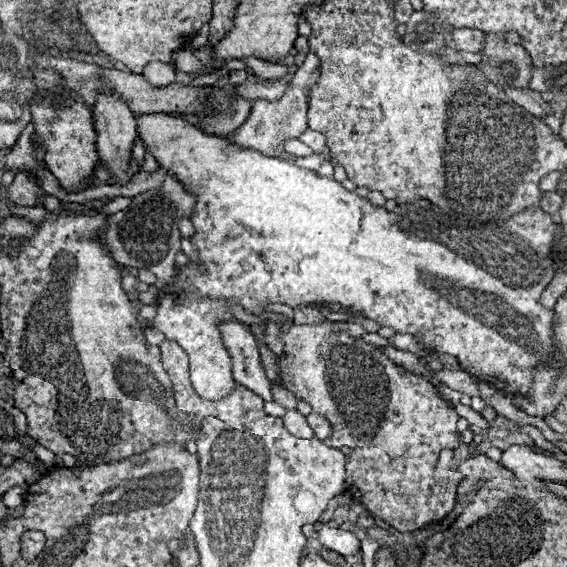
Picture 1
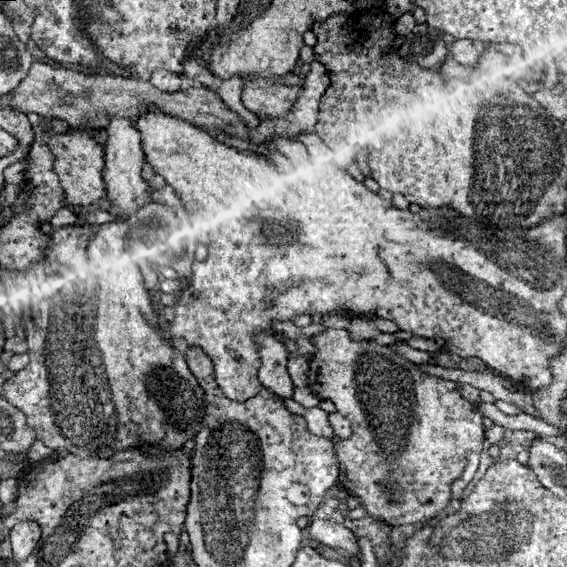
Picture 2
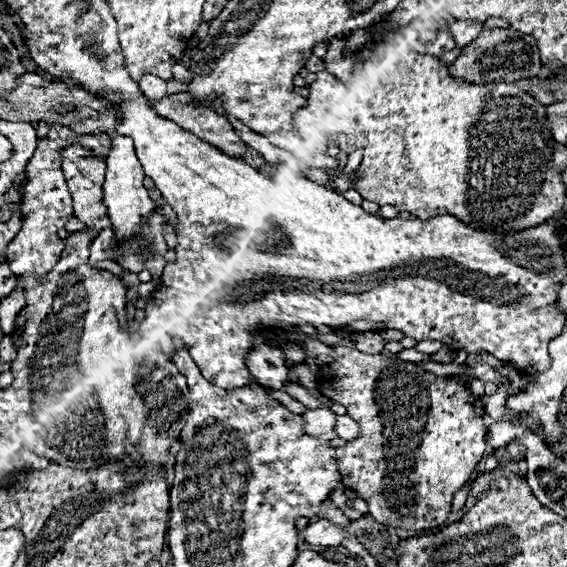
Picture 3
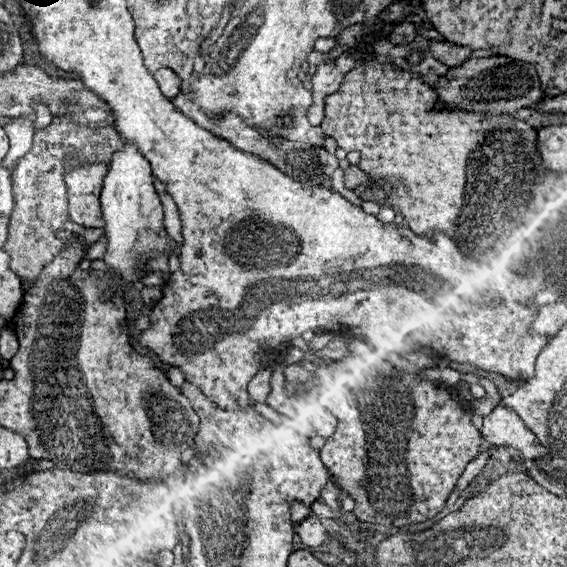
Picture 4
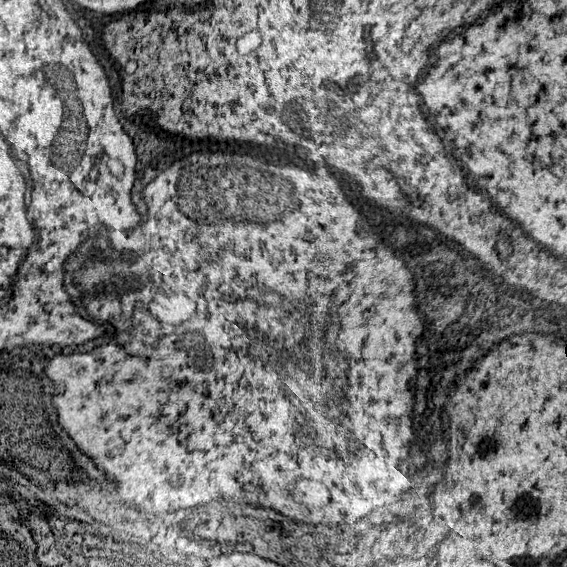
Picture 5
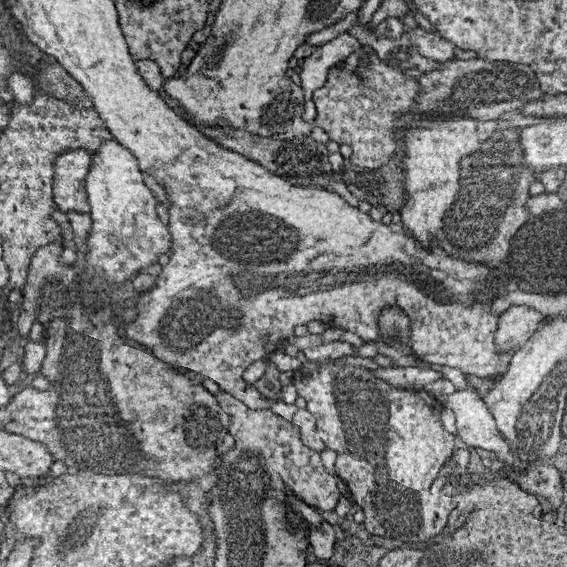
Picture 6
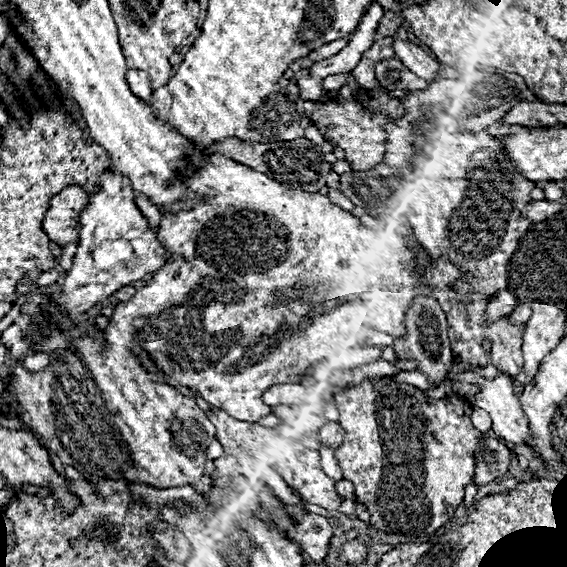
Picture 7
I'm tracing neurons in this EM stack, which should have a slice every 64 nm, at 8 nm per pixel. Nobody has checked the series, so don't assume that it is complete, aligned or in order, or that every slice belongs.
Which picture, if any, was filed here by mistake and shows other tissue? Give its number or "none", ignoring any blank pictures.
5

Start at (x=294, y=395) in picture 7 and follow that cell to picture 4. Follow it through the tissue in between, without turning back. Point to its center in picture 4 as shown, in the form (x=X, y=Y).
(x=259, y=388)

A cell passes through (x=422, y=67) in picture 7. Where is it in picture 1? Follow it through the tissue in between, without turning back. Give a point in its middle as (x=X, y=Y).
(x=468, y=41)

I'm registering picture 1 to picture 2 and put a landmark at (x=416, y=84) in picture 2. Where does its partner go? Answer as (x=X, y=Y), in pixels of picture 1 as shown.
(x=410, y=75)

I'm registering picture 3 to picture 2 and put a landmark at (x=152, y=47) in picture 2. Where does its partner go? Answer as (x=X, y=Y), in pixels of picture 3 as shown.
(x=141, y=53)

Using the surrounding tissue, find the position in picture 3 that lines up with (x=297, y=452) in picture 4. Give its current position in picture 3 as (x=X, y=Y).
(x=305, y=456)

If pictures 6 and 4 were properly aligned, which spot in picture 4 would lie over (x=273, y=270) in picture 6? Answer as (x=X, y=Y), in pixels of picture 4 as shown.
(x=280, y=277)

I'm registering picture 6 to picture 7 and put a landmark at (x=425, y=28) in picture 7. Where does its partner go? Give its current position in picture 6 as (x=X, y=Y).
(x=432, y=10)

